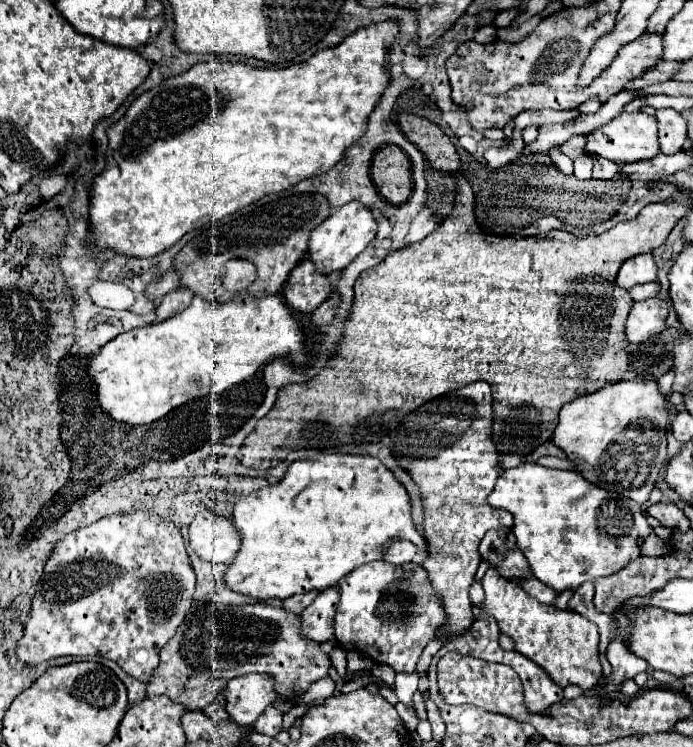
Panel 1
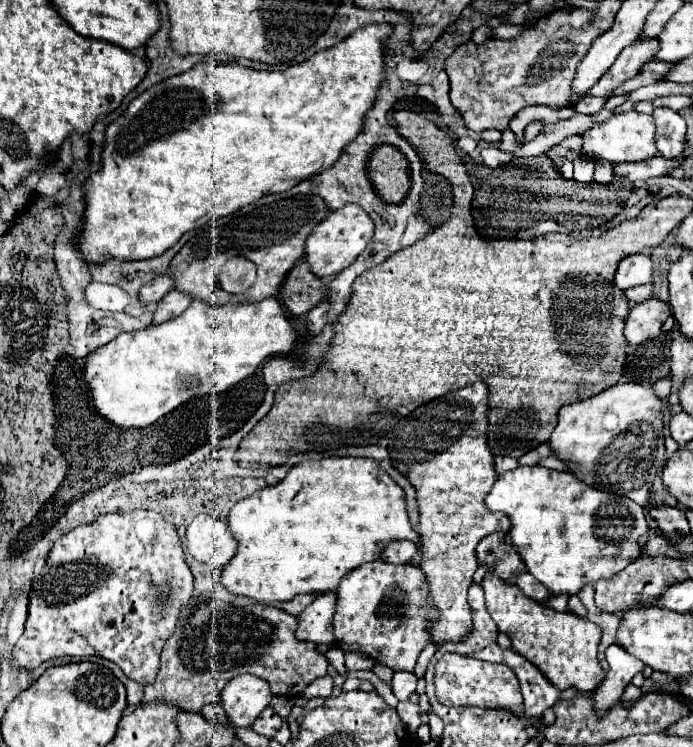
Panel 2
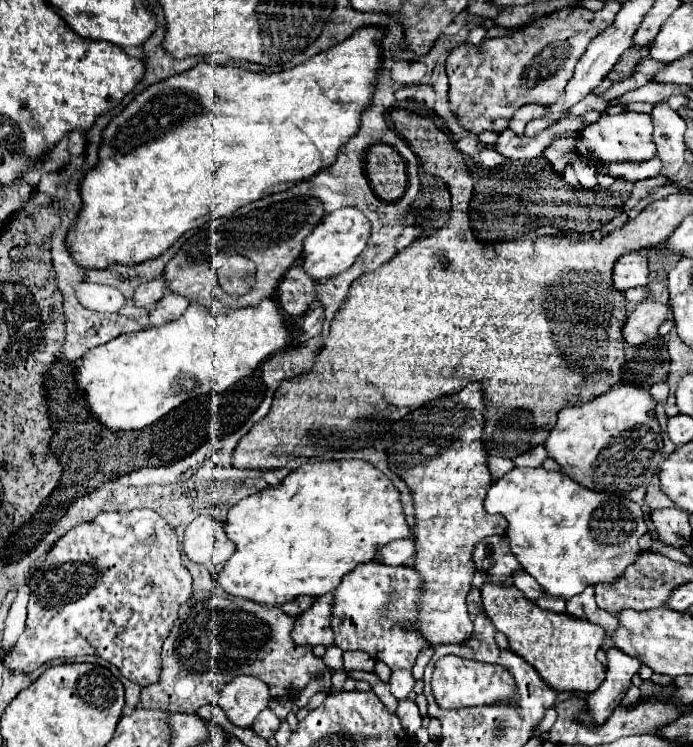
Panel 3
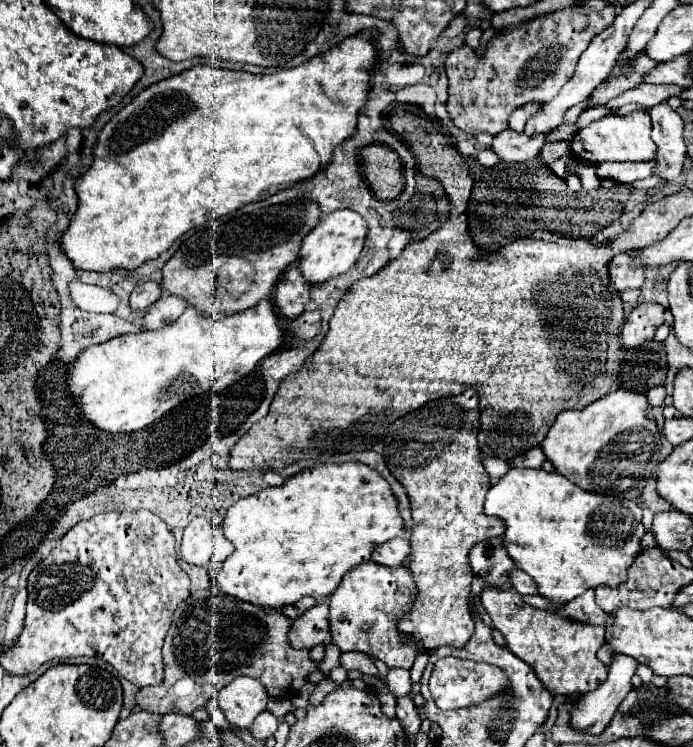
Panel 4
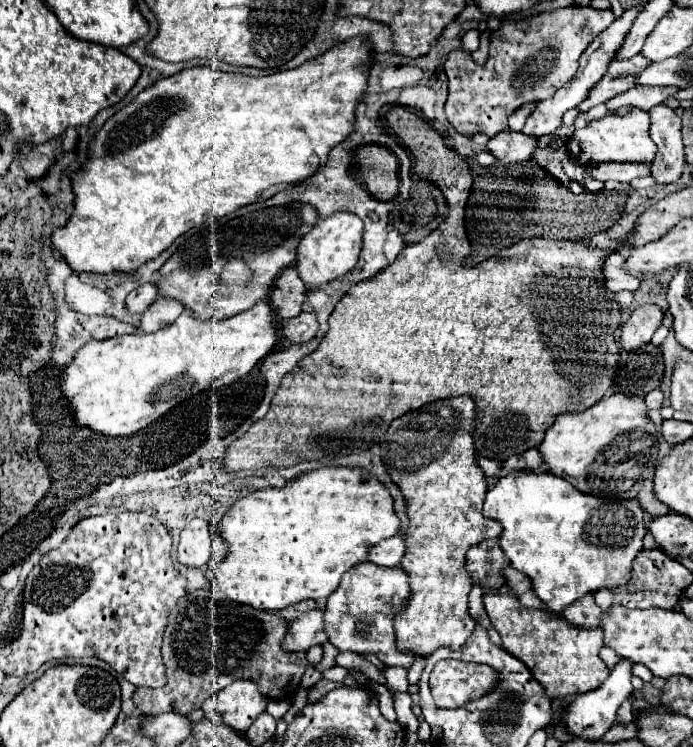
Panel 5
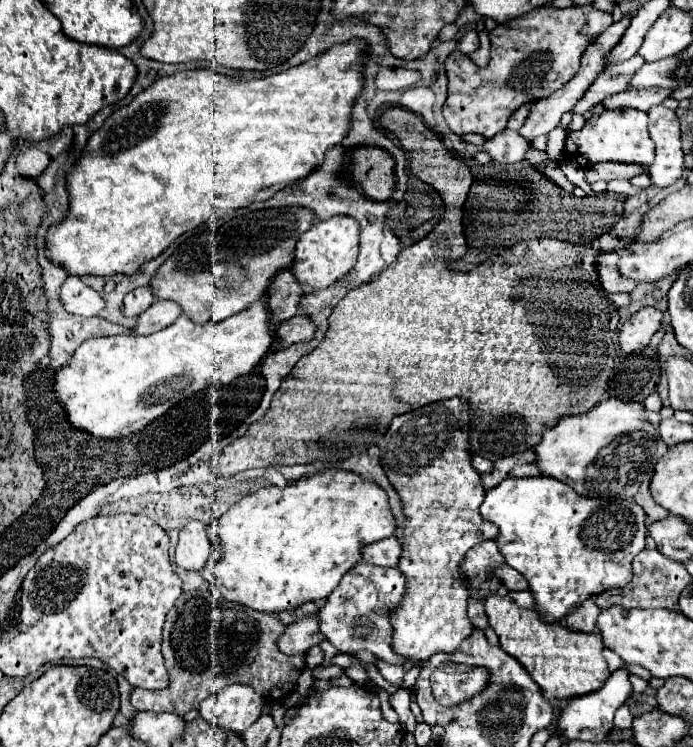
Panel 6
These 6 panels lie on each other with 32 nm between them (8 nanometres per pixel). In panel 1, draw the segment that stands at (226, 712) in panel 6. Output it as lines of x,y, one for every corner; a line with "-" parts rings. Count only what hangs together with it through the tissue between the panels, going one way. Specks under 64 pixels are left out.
246,674
232,678
226,684
226,712
232,722
252,726
256,718
274,702
276,692
270,678
260,674

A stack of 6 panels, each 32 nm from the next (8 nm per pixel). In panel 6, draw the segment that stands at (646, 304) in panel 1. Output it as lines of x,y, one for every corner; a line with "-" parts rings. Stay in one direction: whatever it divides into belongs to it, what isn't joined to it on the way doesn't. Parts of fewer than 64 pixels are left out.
642,308
620,330
620,352
634,354
648,346
654,332
662,326
662,312
656,308

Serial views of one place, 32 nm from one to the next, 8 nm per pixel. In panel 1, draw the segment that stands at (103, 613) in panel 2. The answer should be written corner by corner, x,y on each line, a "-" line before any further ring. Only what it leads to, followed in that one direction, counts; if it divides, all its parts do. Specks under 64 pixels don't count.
136,510
130,514
114,514
114,516
104,516
98,522
78,528
74,532
70,532
68,536
64,536
60,542
56,542
52,556
48,558
46,566
44,566
44,574
40,576
38,584
36,584
36,594
32,598
32,608
30,608
30,616
28,616
28,624
26,624
26,632
24,636
18,640
18,648
16,648
16,658
18,662
26,664
26,666
38,666
44,660
50,658
58,658
58,656
104,656
112,662
116,662
128,676
140,680
140,682
150,682
154,676
154,670
158,668
158,654
162,650
162,646
174,636
174,630
182,624
186,610
192,604
192,594
194,594
194,584
196,584
196,574
190,566
186,548
184,548
184,540
180,536
180,530
176,524
172,522
164,522
158,514
152,512
144,512
144,510

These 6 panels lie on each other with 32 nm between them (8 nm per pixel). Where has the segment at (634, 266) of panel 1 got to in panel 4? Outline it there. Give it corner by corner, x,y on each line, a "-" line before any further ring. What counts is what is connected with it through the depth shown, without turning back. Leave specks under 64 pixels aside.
616,254
608,262
608,276
610,276
610,288
616,292
640,288
644,284
644,270
630,270
628,254

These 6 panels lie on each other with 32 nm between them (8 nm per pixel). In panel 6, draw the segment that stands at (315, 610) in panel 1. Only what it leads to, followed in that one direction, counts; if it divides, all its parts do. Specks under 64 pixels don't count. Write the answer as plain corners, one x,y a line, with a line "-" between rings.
318,616
302,618
302,622
294,622
294,626
288,626
284,634
278,638
278,650
282,650
288,656
306,654
312,646
322,642
322,634
318,634

